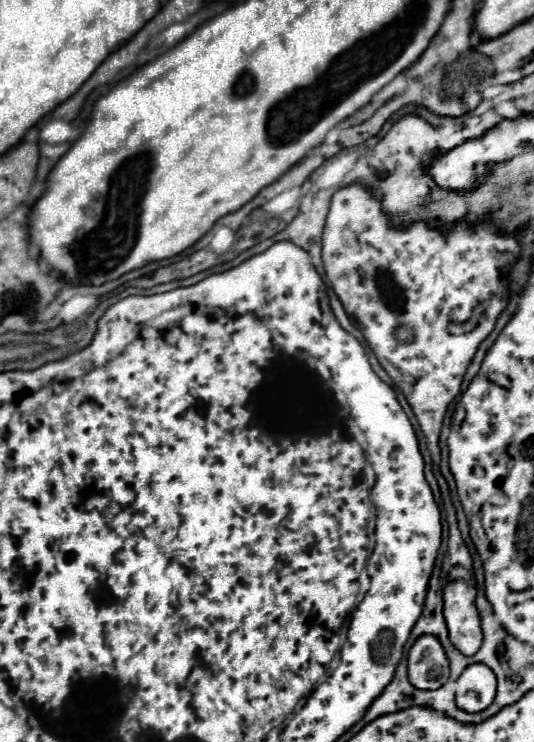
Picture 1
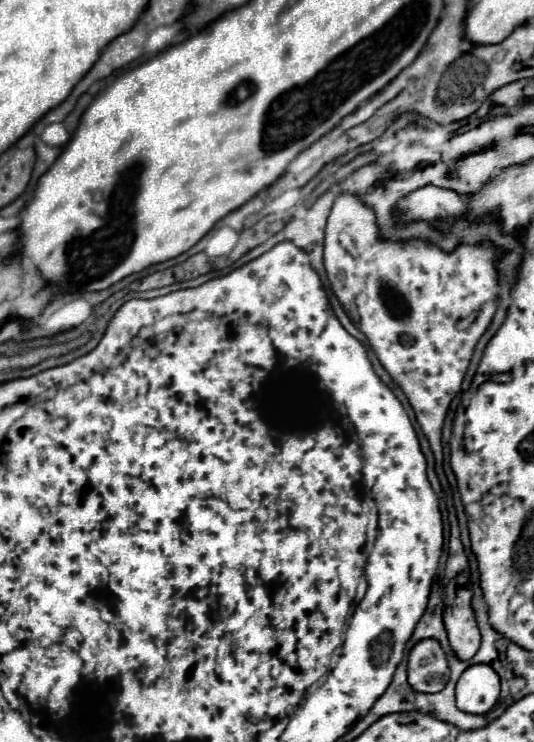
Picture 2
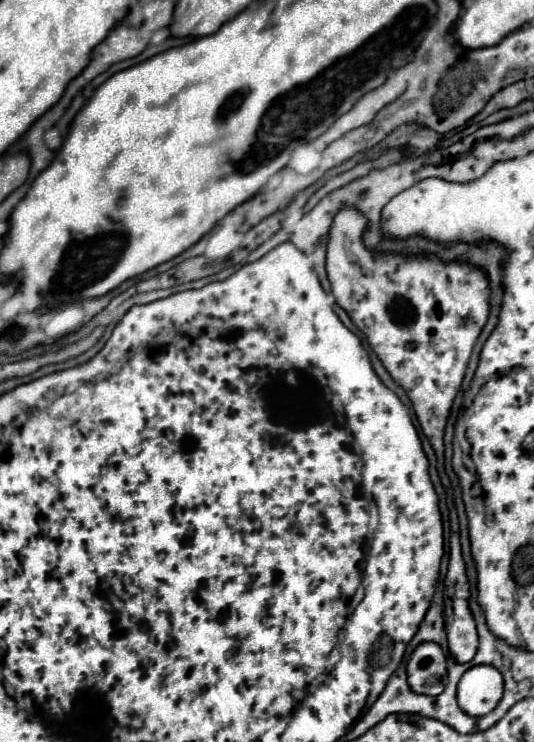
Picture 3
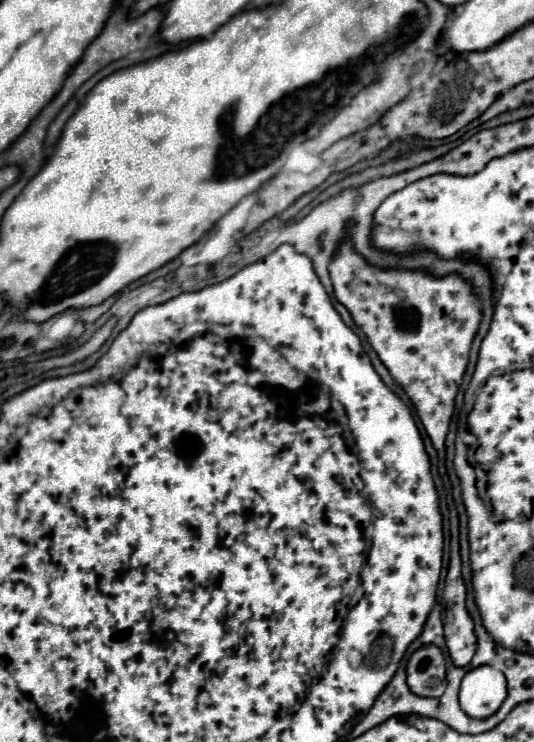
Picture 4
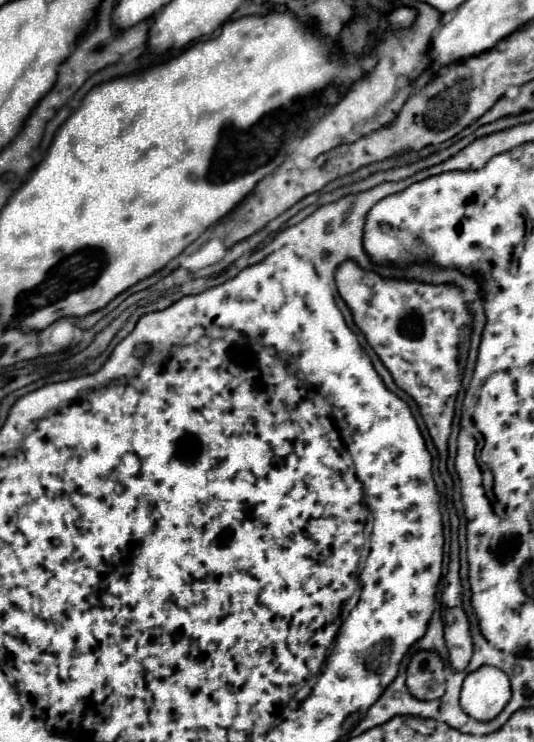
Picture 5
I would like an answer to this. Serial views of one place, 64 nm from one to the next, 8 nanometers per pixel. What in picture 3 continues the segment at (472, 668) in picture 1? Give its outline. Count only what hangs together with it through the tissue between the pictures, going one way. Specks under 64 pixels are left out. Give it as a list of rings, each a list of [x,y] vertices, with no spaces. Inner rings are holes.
[[[472,666],[458,684],[458,706],[470,716],[484,716],[502,698],[502,676],[492,666]]]

